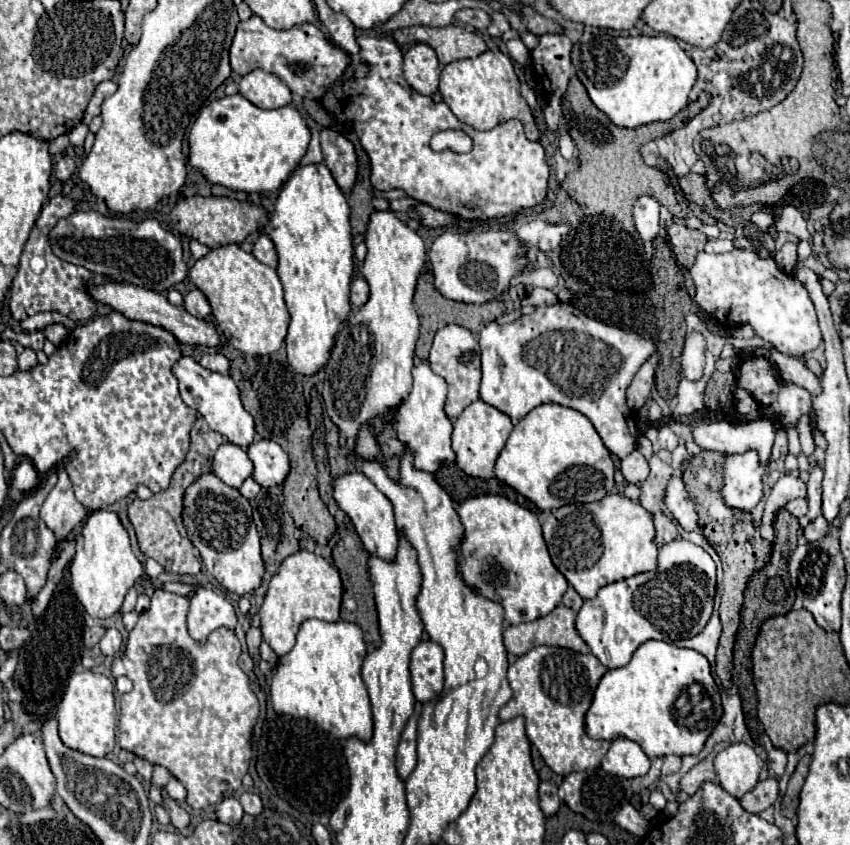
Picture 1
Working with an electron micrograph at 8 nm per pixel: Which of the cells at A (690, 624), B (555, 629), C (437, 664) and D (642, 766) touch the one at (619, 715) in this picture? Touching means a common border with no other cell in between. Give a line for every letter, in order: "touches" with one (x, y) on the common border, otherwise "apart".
A: touches (638, 647)
B: apart
C: apart
D: touches (635, 743)

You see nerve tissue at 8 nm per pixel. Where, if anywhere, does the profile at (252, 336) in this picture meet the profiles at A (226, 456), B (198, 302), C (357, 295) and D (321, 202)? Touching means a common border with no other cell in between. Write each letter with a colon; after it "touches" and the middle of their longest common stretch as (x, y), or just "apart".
A: apart
B: touches (206, 298)
C: apart
D: touches (285, 304)

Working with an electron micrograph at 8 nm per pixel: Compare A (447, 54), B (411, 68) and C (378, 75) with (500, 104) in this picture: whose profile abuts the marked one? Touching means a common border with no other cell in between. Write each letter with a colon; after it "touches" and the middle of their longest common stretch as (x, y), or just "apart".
A: touches (464, 58)
B: touches (439, 78)
C: touches (492, 127)

